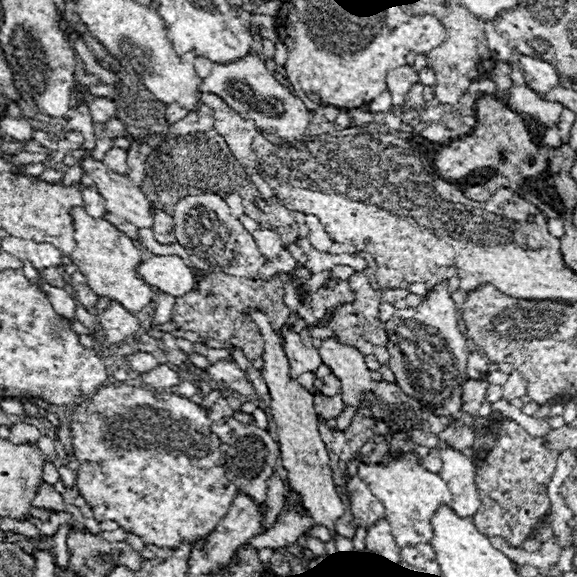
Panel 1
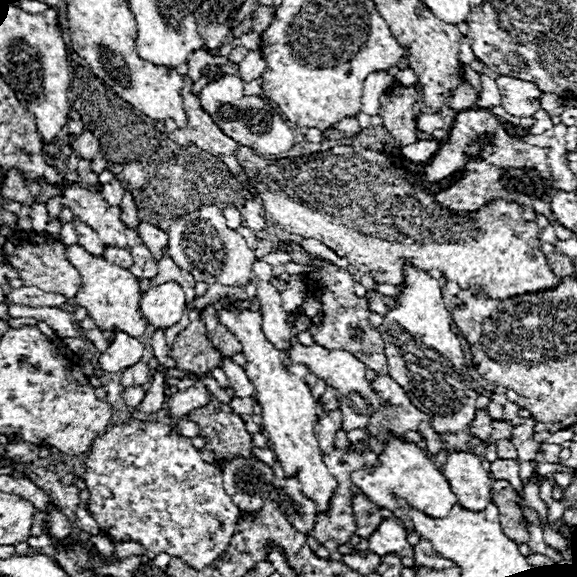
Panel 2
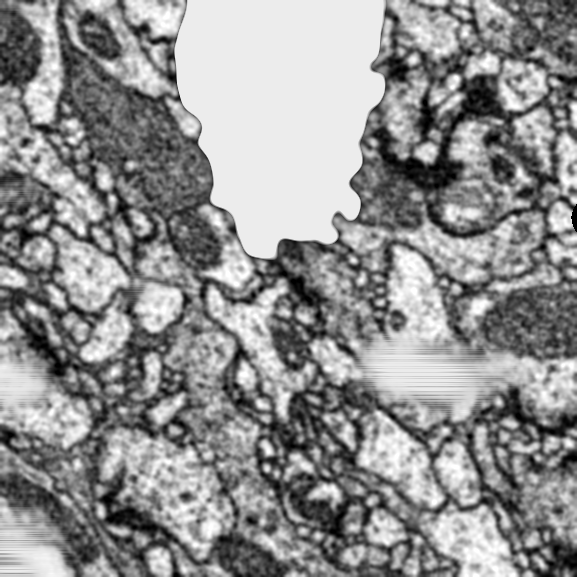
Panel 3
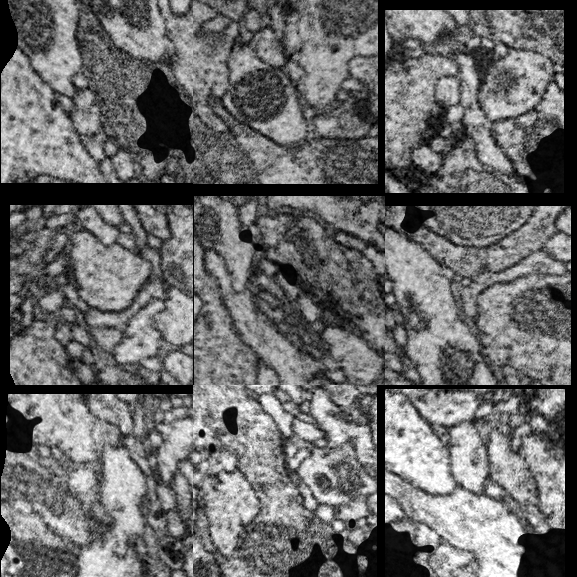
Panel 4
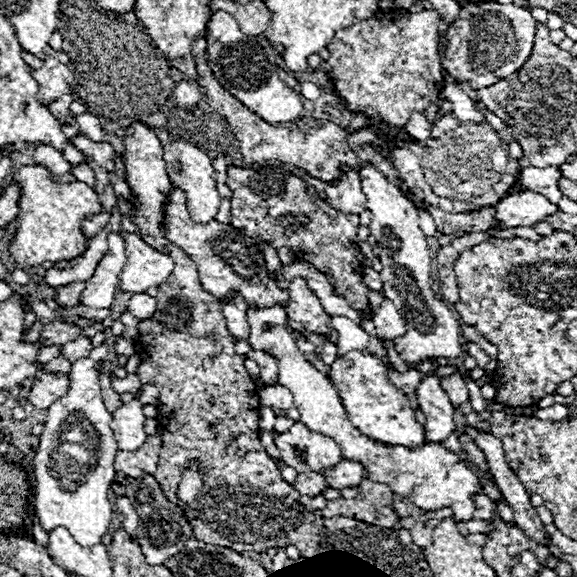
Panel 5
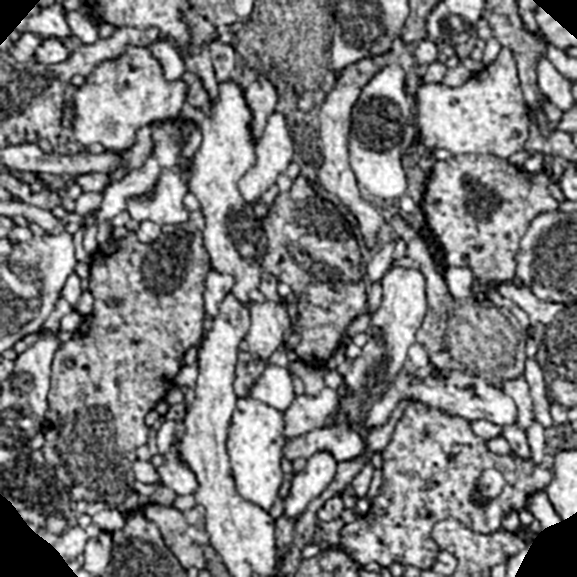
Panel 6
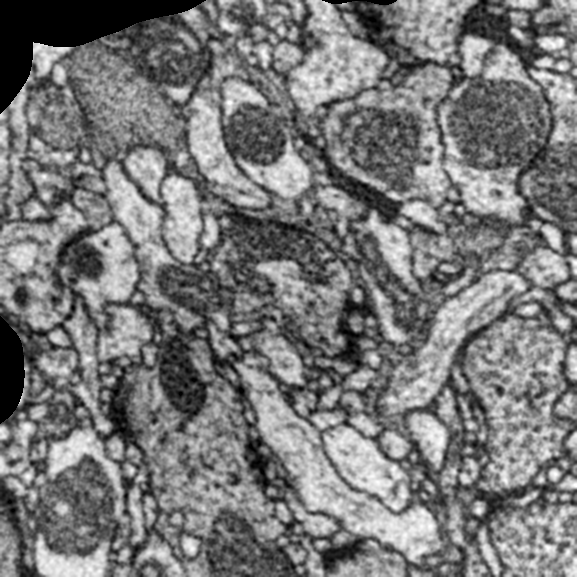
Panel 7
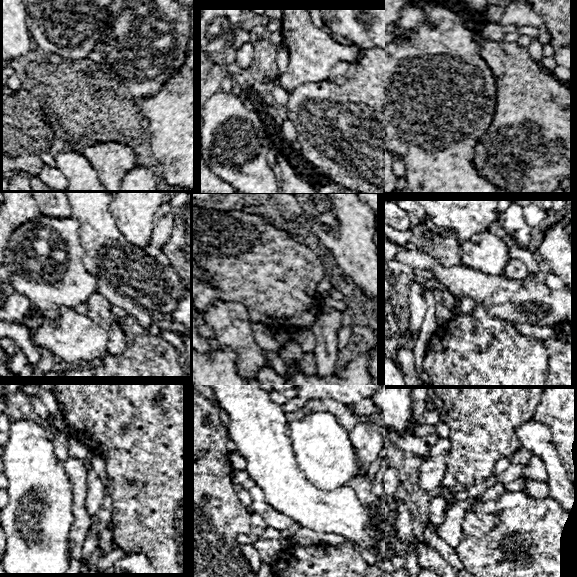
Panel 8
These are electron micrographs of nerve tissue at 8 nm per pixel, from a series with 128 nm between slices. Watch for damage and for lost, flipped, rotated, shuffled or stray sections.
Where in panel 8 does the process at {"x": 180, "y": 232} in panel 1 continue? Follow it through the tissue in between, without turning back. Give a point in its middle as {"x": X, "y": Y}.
{"x": 136, "y": 202}

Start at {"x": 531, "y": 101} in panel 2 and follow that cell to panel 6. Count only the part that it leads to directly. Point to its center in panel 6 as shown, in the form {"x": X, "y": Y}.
{"x": 568, "y": 257}

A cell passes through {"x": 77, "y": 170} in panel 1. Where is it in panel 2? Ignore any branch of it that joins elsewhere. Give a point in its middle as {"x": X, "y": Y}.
{"x": 69, "y": 237}

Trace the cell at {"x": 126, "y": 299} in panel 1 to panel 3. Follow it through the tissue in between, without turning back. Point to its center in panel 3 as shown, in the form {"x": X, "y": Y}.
{"x": 92, "y": 278}

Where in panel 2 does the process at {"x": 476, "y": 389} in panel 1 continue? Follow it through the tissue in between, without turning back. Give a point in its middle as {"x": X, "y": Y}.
{"x": 481, "y": 429}

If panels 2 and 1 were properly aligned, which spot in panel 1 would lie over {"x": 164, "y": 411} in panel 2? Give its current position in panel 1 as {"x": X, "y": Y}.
{"x": 166, "y": 380}

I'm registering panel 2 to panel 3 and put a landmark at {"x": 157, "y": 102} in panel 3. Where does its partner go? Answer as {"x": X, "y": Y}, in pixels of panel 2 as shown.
{"x": 156, "y": 111}

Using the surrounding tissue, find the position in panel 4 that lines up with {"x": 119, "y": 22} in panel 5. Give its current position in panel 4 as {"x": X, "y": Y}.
{"x": 139, "y": 50}

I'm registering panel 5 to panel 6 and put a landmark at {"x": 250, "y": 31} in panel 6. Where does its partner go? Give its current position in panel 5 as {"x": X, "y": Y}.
{"x": 89, "y": 79}

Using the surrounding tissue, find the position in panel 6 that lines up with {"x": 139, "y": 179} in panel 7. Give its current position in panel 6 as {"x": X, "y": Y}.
{"x": 263, "y": 86}

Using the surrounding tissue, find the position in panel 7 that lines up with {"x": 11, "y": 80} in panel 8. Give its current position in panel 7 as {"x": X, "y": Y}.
{"x": 55, "y": 65}

